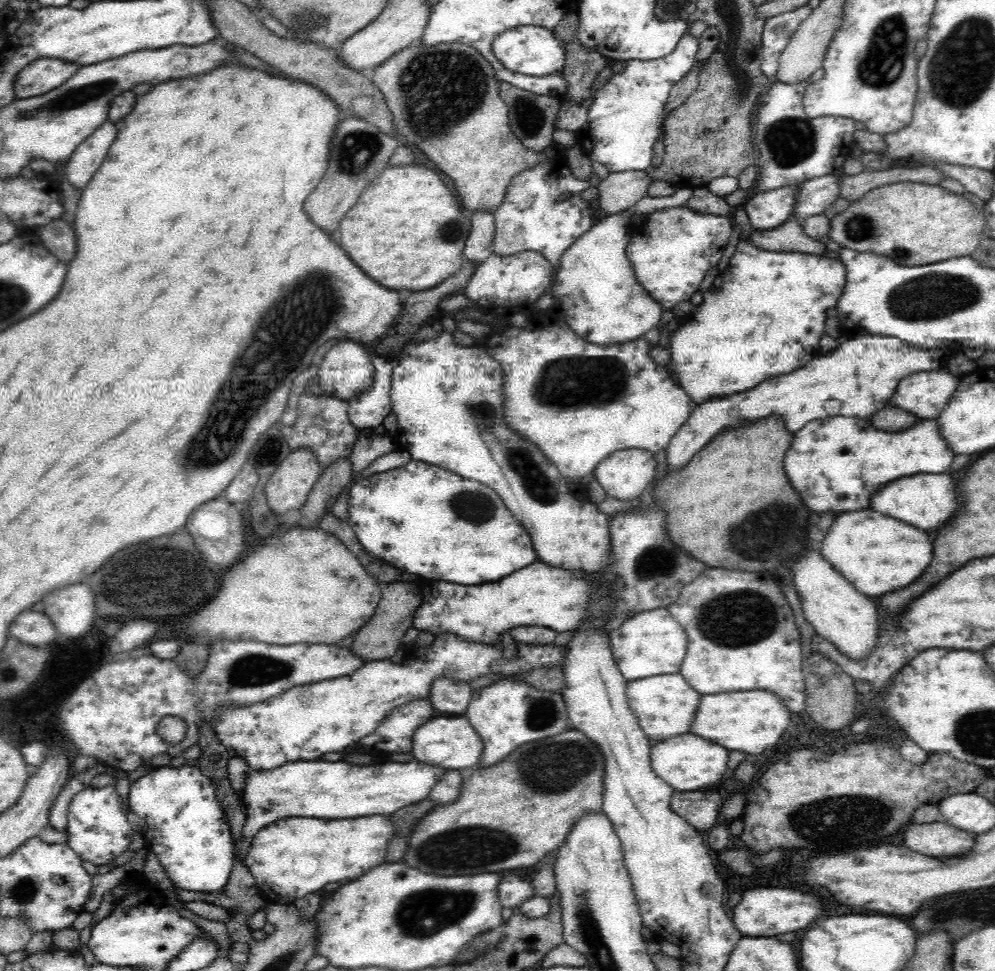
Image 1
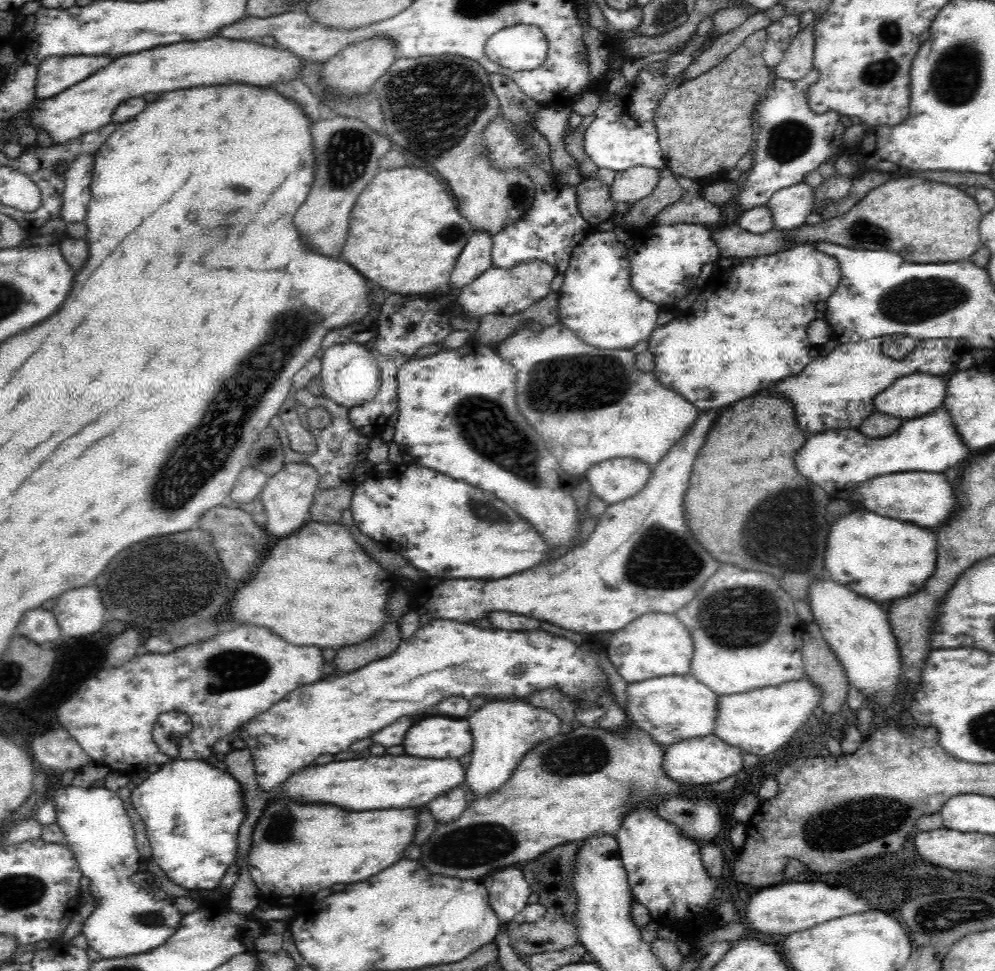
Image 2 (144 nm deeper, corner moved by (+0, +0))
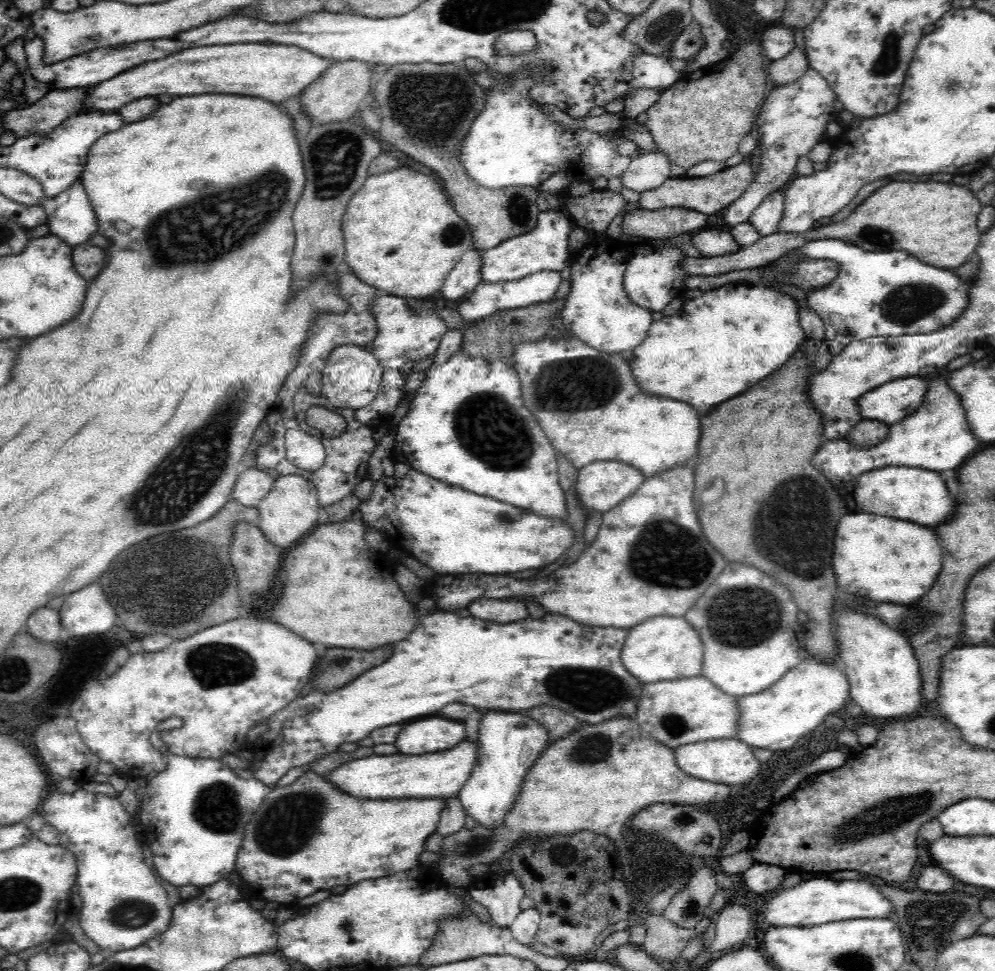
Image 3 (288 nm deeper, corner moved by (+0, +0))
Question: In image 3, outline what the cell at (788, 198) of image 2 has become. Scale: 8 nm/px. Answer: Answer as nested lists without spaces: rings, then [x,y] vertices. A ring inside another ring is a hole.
[[[778,190],[760,202],[760,206],[748,218],[748,222],[756,226],[762,238],[766,238],[778,232],[782,214],[784,214],[784,190]]]

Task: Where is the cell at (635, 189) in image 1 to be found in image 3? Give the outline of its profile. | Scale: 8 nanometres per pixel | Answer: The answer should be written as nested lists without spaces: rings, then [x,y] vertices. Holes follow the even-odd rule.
[[[648,152],[636,158],[620,178],[624,188],[636,192],[650,192],[670,180],[670,158],[664,152]]]

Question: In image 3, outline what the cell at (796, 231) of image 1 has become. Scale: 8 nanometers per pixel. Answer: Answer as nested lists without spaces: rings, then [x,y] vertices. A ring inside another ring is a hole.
[[[698,230],[692,234],[694,248],[702,254],[702,258],[714,256],[730,256],[742,250],[730,232],[722,230]]]

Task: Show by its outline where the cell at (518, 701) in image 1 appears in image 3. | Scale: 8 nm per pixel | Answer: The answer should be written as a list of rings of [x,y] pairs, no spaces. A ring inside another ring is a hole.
[[[488,712],[480,722],[478,732],[478,764],[460,790],[464,812],[486,828],[502,826],[506,814],[516,804],[524,778],[548,746],[546,728],[526,712]]]

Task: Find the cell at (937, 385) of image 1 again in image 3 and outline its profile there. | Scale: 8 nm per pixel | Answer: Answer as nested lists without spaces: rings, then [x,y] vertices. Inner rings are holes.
[[[912,376],[904,380],[892,380],[864,394],[858,402],[858,408],[862,420],[878,420],[894,426],[912,416],[924,402],[924,396],[928,396],[926,378]]]

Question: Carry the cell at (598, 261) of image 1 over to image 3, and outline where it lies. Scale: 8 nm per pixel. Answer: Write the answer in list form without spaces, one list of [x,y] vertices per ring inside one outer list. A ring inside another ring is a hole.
[[[610,238],[592,240],[584,252],[572,262],[572,290],[566,296],[562,310],[562,324],[576,334],[578,340],[596,348],[598,352],[620,354],[624,350],[636,350],[648,336],[654,324],[652,310],[640,308],[624,292],[626,266],[634,256],[626,242],[614,242]]]

